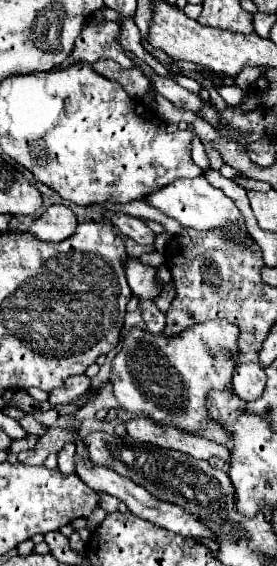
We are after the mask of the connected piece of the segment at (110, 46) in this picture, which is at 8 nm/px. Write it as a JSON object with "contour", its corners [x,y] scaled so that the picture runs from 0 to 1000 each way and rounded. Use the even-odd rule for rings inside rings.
{"contour":[[[318,35],[303,42],[303,60],[274,71],[267,95],[245,99],[245,106],[224,117],[245,117],[260,110],[318,110],[339,113],[354,102],[397,102],[426,110],[440,120],[484,120],[484,106],[462,102],[455,88],[419,81],[419,67],[433,46],[419,39],[383,39],[383,42],[339,42]]]}

